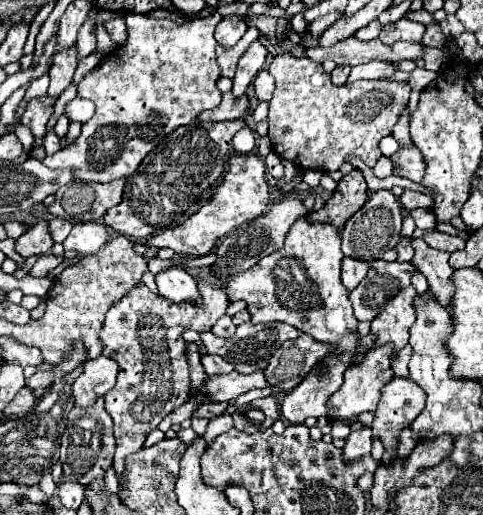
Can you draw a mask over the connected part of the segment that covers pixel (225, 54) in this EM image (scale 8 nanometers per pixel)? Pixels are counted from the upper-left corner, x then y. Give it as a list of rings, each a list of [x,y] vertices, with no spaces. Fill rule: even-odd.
[[[250,27],[244,34],[244,37],[230,49],[224,49],[224,47],[216,47],[216,57],[218,57],[218,65],[220,65],[221,76],[233,78],[238,65],[238,59],[240,55],[246,51],[246,47],[250,45],[250,41],[257,39],[260,31],[256,27]]]

